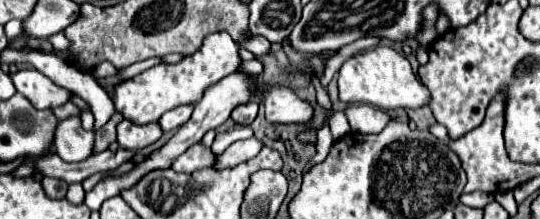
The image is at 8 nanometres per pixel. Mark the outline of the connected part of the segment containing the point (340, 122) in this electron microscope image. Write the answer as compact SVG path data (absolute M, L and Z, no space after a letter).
M335 113L331 119L329 119L329 127L331 127L331 135L333 135L333 141L339 141L341 137L345 137L351 129L349 129L349 121L345 117L345 113Z

